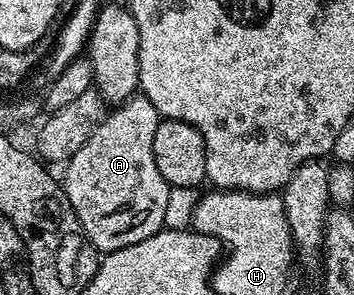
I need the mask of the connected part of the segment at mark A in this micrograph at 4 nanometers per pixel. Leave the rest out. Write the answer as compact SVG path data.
M135 94L111 112L111 116L101 117L84 146L64 168L66 196L76 210L84 234L102 254L144 242L144 238L163 231L172 195L152 150L160 119L156 106L146 96Z

